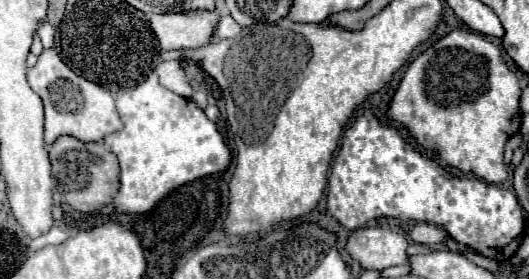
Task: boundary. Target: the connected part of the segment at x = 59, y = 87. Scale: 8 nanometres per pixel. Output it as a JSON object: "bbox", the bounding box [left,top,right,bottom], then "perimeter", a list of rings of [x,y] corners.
{"bbox":[28,48,120,144],"perimeter":[[[44,48],[38,62],[28,68],[28,84],[44,102],[44,142],[52,144],[58,136],[76,136],[84,142],[100,142],[108,132],[120,130],[120,116],[114,98],[102,86],[74,74],[58,56],[56,48]]]}

